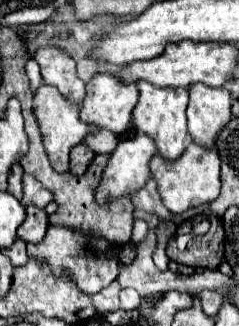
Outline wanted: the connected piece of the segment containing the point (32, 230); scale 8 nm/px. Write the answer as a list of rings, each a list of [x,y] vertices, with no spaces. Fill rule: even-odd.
[[[27,205],[27,219],[23,221],[23,225],[17,229],[17,235],[29,243],[39,243],[45,237],[45,231],[49,227],[49,219],[47,213],[39,207]]]

